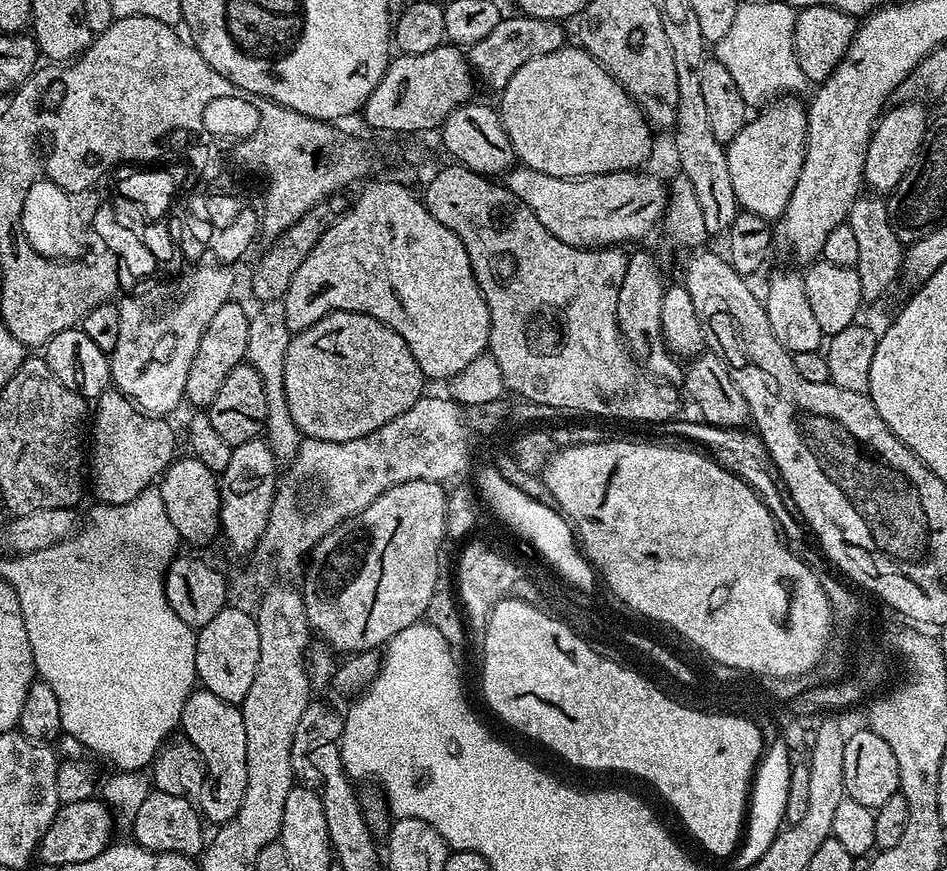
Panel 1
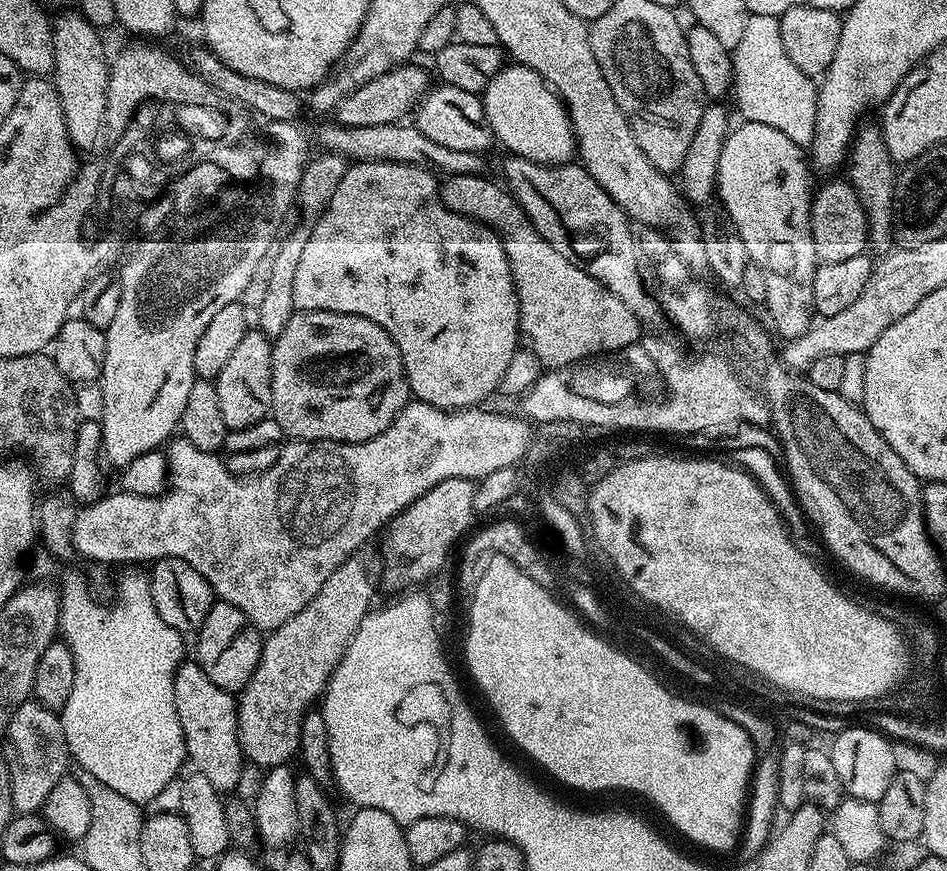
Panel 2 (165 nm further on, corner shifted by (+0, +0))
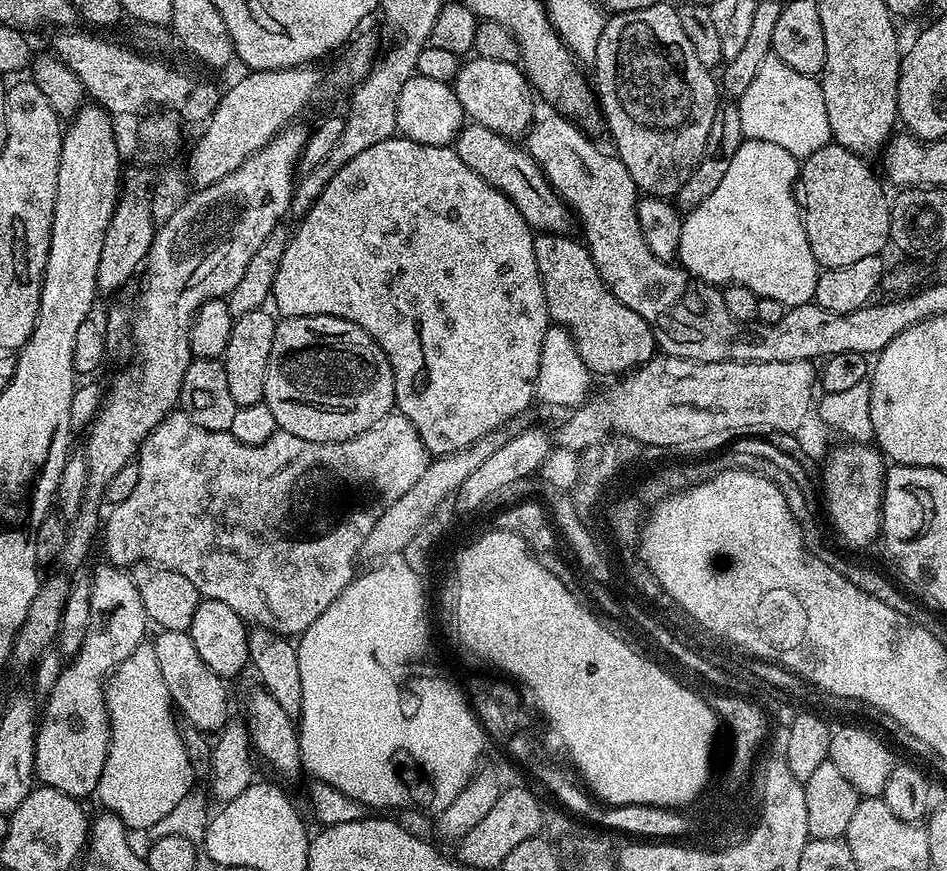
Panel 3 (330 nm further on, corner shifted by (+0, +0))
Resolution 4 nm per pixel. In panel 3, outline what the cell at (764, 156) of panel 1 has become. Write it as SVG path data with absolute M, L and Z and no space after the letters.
M745 140L742 146L738 146L738 154L730 158L730 167L727 168L722 182L718 182L718 187L714 189L714 194L706 198L697 208L691 209L683 217L682 238L680 239L680 250L678 253L679 267L683 268L703 284L714 284L717 286L727 286L729 284L741 284L752 289L755 296L775 298L777 302L782 302L785 309L797 308L800 304L807 304L816 295L816 277L818 275L818 265L814 254L810 250L810 242L806 238L804 229L804 217L802 209L798 203L798 196L794 189L798 184L798 161L790 154L790 150L782 150L782 146L774 146L774 142L758 142L757 140Z

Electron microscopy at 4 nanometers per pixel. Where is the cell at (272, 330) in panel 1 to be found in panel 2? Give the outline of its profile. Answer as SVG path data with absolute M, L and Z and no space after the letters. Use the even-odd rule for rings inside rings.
M324 152L320 156L313 155L304 165L304 173L300 179L300 185L296 191L295 207L300 207L300 221L292 228L292 233L281 239L275 245L271 253L272 265L270 266L270 282L266 289L266 295L262 306L254 310L254 324L259 331L264 332L269 338L275 338L286 330L286 322L298 309L294 306L294 273L298 271L298 265L302 254L306 250L306 242L310 242L310 234L314 226L320 221L321 214L326 210L330 198L334 198L334 190L338 190L338 182L346 174L350 166L349 161L343 156L335 156L333 152ZM281 243L281 244L280 244Z

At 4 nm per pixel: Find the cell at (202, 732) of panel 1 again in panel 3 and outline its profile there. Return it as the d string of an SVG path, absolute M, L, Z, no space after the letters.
M160 630L155 633L156 640L151 641L154 658L158 658L158 670L162 670L162 682L166 682L166 692L170 694L175 711L187 723L205 734L219 733L220 729L228 723L228 688L225 677L214 674L194 647L194 638L190 638L188 631L169 632Z

